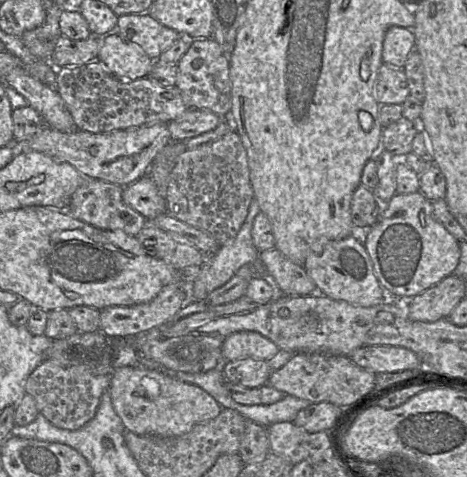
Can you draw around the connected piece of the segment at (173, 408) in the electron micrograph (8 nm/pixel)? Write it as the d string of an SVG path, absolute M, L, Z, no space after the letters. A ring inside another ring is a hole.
M142 367L115 369L111 376L110 394L125 429L138 435L182 436L196 425L216 418L223 410L202 388Z

